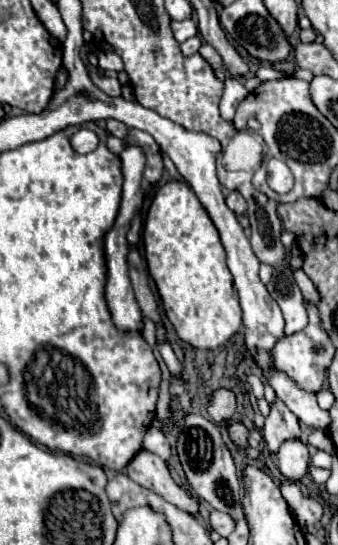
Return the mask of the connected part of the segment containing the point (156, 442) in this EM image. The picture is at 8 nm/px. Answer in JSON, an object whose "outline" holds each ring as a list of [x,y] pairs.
{"outline":[[[150,427],[148,429],[148,433],[144,437],[144,443],[142,443],[142,449],[152,451],[152,453],[160,455],[162,459],[168,459],[170,457],[170,445],[166,441],[166,435],[158,427]]]}

